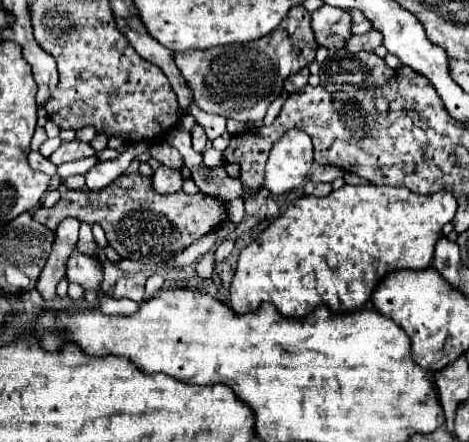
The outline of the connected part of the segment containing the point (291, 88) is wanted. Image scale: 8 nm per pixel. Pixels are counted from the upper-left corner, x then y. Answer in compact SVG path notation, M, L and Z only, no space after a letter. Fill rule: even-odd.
M303 68L299 74L295 74L295 76L291 76L291 78L285 80L285 90L287 90L289 94L293 94L293 92L301 90L301 88L307 84L307 80L309 80L309 70Z

